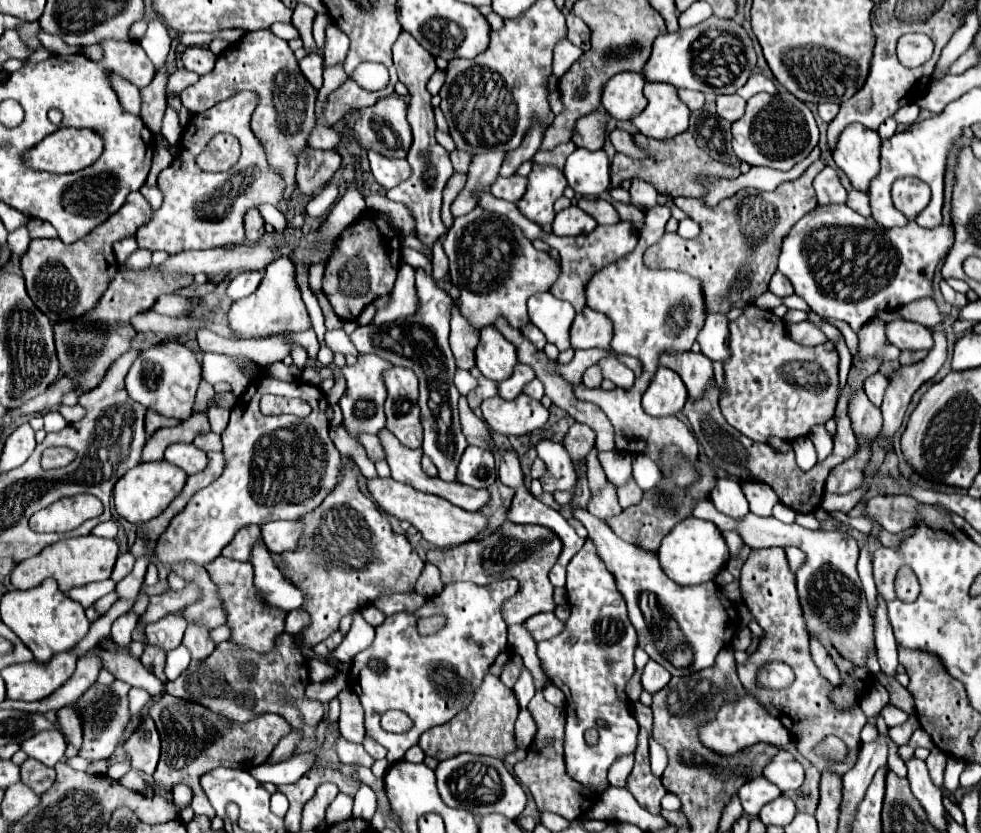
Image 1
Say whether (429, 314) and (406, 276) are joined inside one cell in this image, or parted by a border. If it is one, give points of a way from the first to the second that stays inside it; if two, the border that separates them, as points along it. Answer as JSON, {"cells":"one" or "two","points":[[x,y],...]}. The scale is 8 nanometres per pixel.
{"cells":"two","points":[[416,269],[415,278],[416,288],[419,296],[419,303]]}

